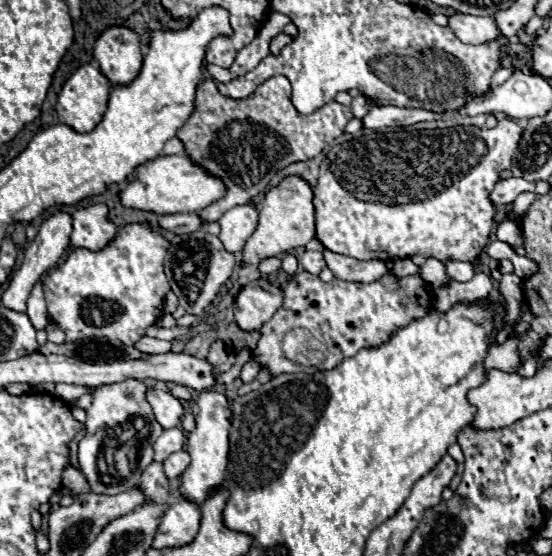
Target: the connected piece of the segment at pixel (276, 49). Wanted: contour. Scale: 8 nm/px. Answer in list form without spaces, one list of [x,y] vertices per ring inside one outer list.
[[[280,32],[278,36],[272,38],[272,42],[270,42],[270,52],[276,56],[276,54],[280,54],[280,50],[282,50],[286,44],[290,44],[290,42],[292,42],[292,38],[288,36],[288,34]]]

